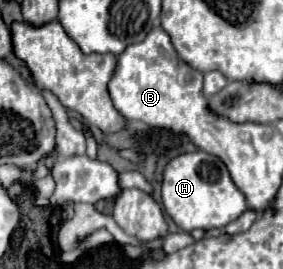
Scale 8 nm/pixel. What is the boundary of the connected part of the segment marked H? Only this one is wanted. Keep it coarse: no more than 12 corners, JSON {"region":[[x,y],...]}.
{"region":[[203,150],[163,170],[167,216],[183,232],[223,228],[247,208]]}

